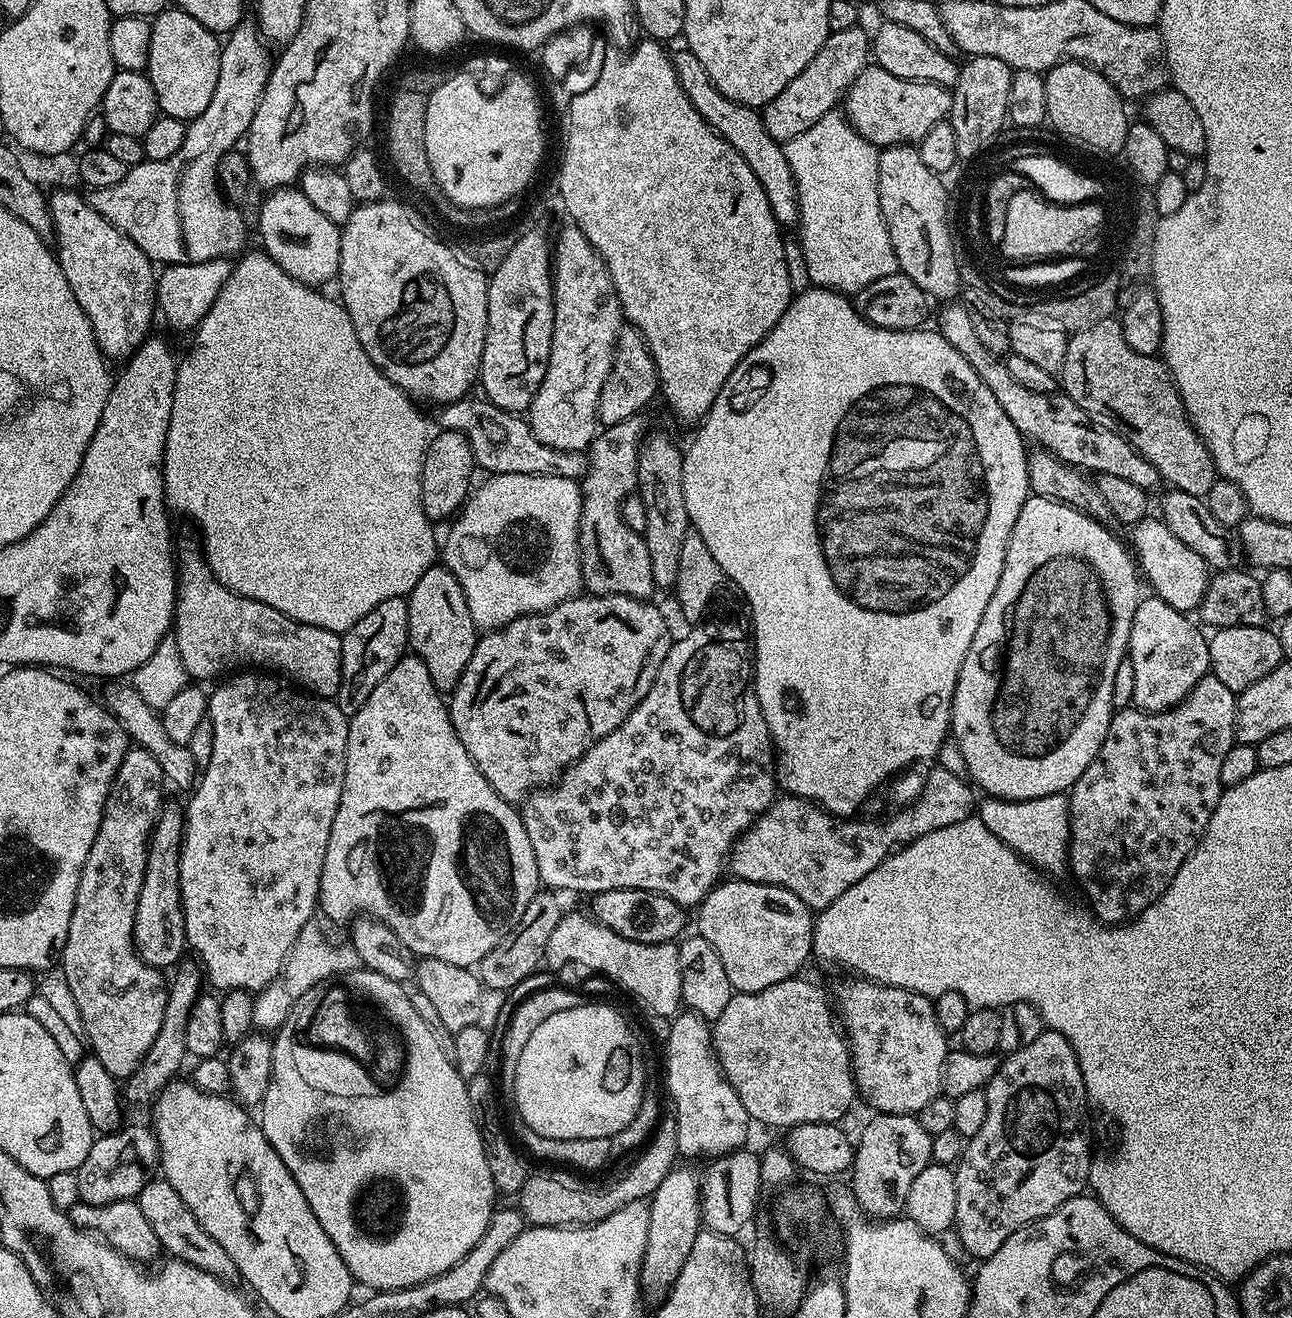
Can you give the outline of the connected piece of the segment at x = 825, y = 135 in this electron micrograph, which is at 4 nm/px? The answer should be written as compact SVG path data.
M840 110L827 112L798 138L783 141L783 146L796 183L800 252L812 279L809 281L817 288L858 294L870 282L897 271L894 246L878 198L881 149L862 138Z

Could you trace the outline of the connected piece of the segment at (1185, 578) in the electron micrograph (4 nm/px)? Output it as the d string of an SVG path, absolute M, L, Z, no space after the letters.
M1155 515L1145 516L1134 525L1131 532L1130 544L1138 553L1138 568L1147 587L1149 584L1152 587L1149 589L1170 606L1174 606L1174 610L1185 614L1195 613L1206 594L1210 579L1210 569L1206 561L1194 554L1194 550L1186 546L1186 542L1174 538L1174 534L1170 534L1170 526L1166 526L1163 520Z

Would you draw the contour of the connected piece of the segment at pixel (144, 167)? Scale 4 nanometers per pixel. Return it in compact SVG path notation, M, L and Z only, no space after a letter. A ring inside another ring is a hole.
M242 22L233 32L227 33L220 50L218 86L214 86L214 98L210 98L210 106L206 106L206 110L202 110L198 118L187 121L186 138L178 154L170 154L170 158L161 160L144 159L138 166L128 169L122 182L95 189L91 193L90 203L94 210L98 210L98 214L102 214L106 222L122 230L122 234L126 234L130 242L134 242L134 246L138 246L138 250L142 250L142 254L146 254L157 265L222 260L245 251L244 243L250 238L250 231L243 225L238 208L225 199L217 183L216 171L219 159L247 137L250 122L254 122L254 114L266 90L266 82L274 63L273 53L268 53L267 47L269 45L262 39L255 23Z

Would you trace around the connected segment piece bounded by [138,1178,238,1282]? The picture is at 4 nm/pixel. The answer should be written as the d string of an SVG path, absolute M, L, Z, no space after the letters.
M149 1179L148 1185L139 1194L138 1203L146 1222L150 1222L154 1234L158 1234L161 1249L165 1253L168 1252L167 1255L171 1259L181 1260L190 1266L198 1266L198 1270L206 1270L206 1274L219 1280L232 1282L237 1279L234 1258L230 1258L230 1254L226 1254L226 1250L222 1250L222 1246L218 1246L218 1242L214 1242L214 1238L210 1238L210 1234L206 1234L202 1226L198 1226L194 1214L190 1214L178 1190L174 1190L174 1186L170 1186L168 1180Z

